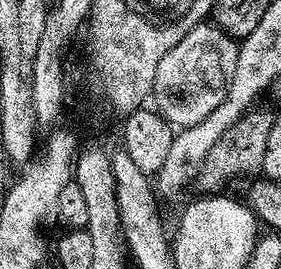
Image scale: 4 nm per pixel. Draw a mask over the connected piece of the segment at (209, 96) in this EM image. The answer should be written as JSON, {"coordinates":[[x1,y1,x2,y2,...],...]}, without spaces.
{"coordinates":[[215,24,190,28,190,32,186,32,186,36,182,36,182,40,178,40,158,63,150,95,154,109,174,128,193,126,206,120,226,96,239,51,239,45]]}

